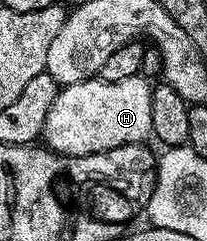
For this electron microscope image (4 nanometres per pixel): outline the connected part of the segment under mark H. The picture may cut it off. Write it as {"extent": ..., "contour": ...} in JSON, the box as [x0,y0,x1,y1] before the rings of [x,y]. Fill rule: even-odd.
{"extent":[41,75,152,157],"contour":[[[139,75],[119,81],[91,79],[61,86],[56,95],[56,103],[52,103],[52,111],[48,111],[48,119],[44,123],[41,140],[45,148],[53,149],[64,157],[83,157],[116,147],[149,142],[152,137],[152,85],[144,78]]]}

